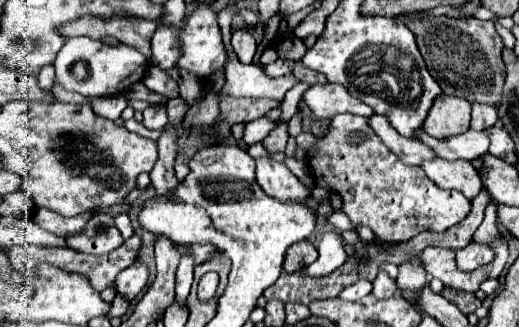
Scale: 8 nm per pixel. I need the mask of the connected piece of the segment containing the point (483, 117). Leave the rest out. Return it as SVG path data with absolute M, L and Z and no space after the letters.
M472 103L472 129L488 129L498 121L494 105Z

